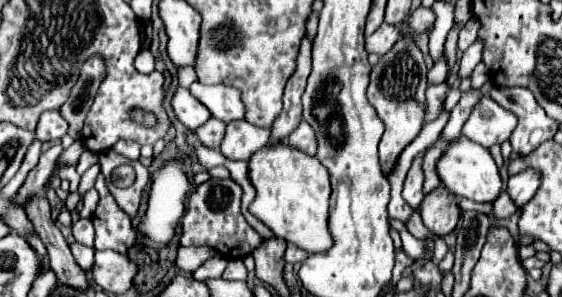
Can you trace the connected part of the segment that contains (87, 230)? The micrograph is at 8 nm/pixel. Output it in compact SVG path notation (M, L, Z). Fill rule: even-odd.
M78 219L72 225L72 233L74 233L74 239L78 243L84 243L88 247L94 245L94 225L92 225L90 219Z

